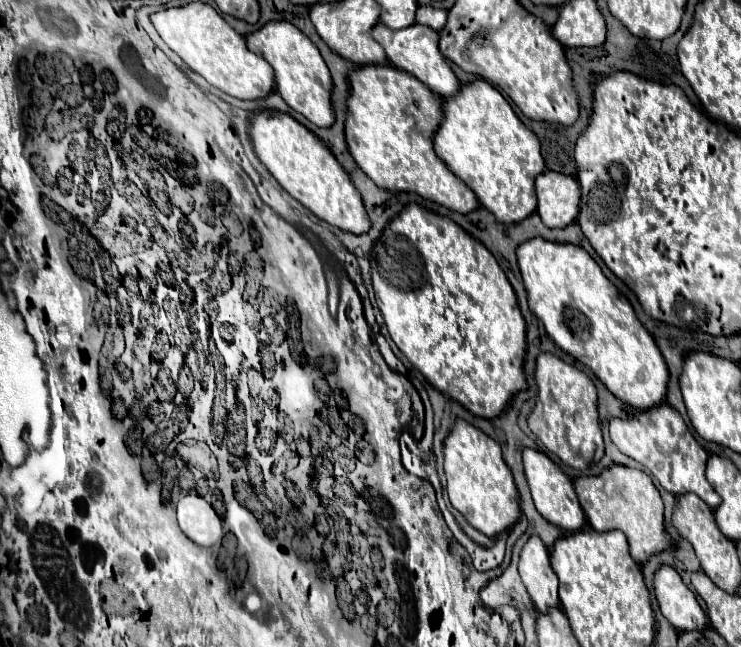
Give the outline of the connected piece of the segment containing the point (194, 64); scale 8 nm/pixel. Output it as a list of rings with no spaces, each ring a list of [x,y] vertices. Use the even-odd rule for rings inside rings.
[[[189,3],[185,7],[169,7],[163,11],[157,11],[151,15],[151,23],[155,25],[161,39],[189,65],[191,71],[205,77],[213,87],[225,91],[231,97],[237,99],[261,99],[273,89],[273,69],[269,63],[265,63],[259,55],[251,53],[245,47],[245,39],[235,33],[235,29],[207,3]]]

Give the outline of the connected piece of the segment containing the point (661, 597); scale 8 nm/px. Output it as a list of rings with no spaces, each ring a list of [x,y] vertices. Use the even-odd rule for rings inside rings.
[[[661,565],[653,577],[655,597],[659,601],[661,613],[677,631],[701,631],[707,625],[707,617],[695,599],[695,595],[687,589],[679,573]]]

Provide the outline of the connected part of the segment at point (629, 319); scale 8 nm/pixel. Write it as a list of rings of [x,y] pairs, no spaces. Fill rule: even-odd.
[[[529,239],[517,247],[521,277],[531,313],[543,321],[547,335],[565,353],[587,365],[595,377],[625,405],[651,409],[665,399],[669,371],[653,337],[643,329],[631,303],[603,275],[599,263],[577,245]],[[567,307],[577,309],[589,323],[589,337],[581,339],[567,325]]]

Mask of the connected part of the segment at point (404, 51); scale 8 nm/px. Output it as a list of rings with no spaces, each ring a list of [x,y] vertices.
[[[377,23],[371,31],[373,39],[385,49],[387,53],[387,59],[401,71],[407,71],[411,73],[413,77],[417,77],[423,85],[427,85],[433,93],[437,93],[439,97],[451,97],[459,91],[459,81],[455,77],[455,73],[451,71],[449,63],[443,59],[443,55],[439,53],[439,33],[433,31],[431,27],[425,27],[425,25],[419,25],[419,23],[413,23],[405,29],[399,29],[399,31],[393,31],[393,29],[387,29],[383,23]]]

